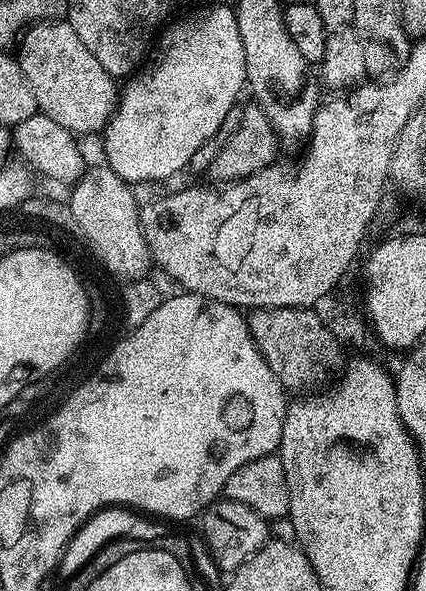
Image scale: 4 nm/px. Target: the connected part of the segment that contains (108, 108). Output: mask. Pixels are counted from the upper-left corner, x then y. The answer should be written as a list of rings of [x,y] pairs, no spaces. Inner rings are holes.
[[[67,20],[34,24],[25,31],[23,42],[29,47],[19,54],[21,71],[35,92],[40,113],[51,116],[55,124],[63,124],[70,134],[100,135],[112,118],[119,101],[119,82],[112,78],[91,56],[87,44],[79,40],[75,28]]]

